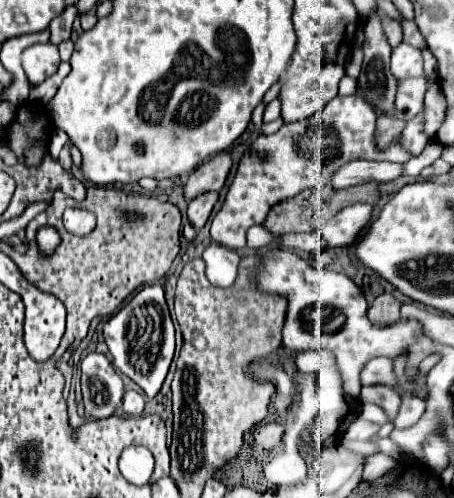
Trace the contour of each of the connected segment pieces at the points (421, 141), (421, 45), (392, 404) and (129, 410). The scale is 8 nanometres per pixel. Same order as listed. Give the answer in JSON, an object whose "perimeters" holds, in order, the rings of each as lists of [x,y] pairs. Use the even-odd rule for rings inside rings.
{"perimeters":[[[[418,115],[418,117],[414,117],[414,119],[410,119],[406,123],[406,127],[404,127],[402,135],[400,135],[400,145],[404,149],[408,149],[412,153],[412,157],[416,157],[426,147],[426,139],[428,137],[422,133],[422,117]]],[[[402,21],[402,29],[404,29],[404,43],[410,43],[418,49],[426,49],[426,41],[414,21]]],[[[364,385],[360,399],[366,403],[380,405],[388,413],[390,421],[394,421],[400,407],[400,395],[390,385]]],[[[126,391],[124,393],[124,401],[122,401],[122,411],[126,415],[140,415],[142,409],[144,409],[144,395],[138,393],[138,391]]]]}

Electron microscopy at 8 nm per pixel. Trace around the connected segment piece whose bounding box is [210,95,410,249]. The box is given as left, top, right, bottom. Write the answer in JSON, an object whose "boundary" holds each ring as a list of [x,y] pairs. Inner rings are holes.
{"boundary":[[[359,95],[334,97],[316,115],[282,125],[282,129],[274,135],[260,135],[252,145],[248,155],[242,157],[238,165],[238,173],[228,189],[226,201],[222,209],[214,215],[210,235],[216,243],[242,249],[246,245],[246,229],[250,225],[260,225],[268,215],[268,209],[282,199],[288,199],[304,189],[320,189],[326,187],[328,177],[342,163],[352,159],[374,159],[374,161],[406,161],[410,155],[400,149],[398,139],[386,151],[378,151],[374,145],[374,125],[376,113],[372,105],[368,105]],[[270,153],[266,161],[262,155]],[[326,155],[329,161],[323,162],[323,168],[318,169],[318,159]]]}

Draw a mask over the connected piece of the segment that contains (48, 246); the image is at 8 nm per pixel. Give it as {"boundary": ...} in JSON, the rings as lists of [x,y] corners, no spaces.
{"boundary":[[[44,225],[36,233],[36,243],[38,243],[40,252],[45,256],[49,256],[55,251],[56,245],[60,245],[60,235],[50,225]]]}

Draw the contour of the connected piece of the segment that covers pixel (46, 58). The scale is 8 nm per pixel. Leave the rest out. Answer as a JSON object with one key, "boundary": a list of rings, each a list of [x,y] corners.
{"boundary":[[[38,43],[22,53],[22,67],[26,71],[28,81],[34,85],[40,85],[44,79],[54,75],[58,71],[58,65],[58,47],[52,43]]]}

